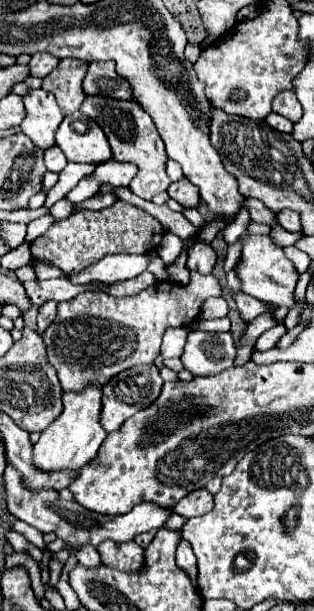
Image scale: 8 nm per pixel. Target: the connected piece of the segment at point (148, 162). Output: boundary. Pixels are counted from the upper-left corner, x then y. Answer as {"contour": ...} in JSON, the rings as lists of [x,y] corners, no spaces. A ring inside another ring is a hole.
{"contour":[[[85,97],[83,105],[81,105],[81,113],[91,117],[107,135],[113,157],[117,161],[131,161],[139,167],[135,179],[131,181],[129,189],[143,197],[143,199],[153,199],[157,193],[167,191],[167,187],[171,185],[169,175],[165,173],[165,165],[167,165],[167,155],[165,155],[165,145],[159,137],[159,133],[155,131],[155,125],[151,121],[151,117],[133,101],[117,101],[117,99],[103,99],[103,97]]]}

